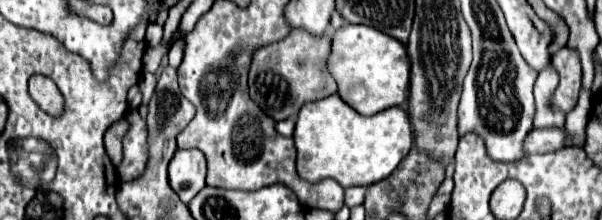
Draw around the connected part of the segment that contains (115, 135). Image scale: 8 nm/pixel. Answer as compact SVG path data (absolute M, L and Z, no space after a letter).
M118 120L114 126L110 126L110 130L106 132L104 136L104 146L106 146L106 152L110 156L110 160L114 162L114 166L118 166L124 158L124 152L122 152L122 138L126 136L130 124L126 120Z

